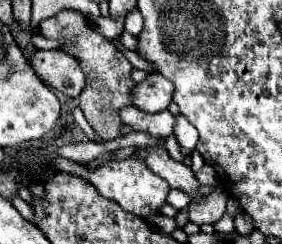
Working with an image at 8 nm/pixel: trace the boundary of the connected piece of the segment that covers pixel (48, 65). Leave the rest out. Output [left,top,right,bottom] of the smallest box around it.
[24,51,84,97]

